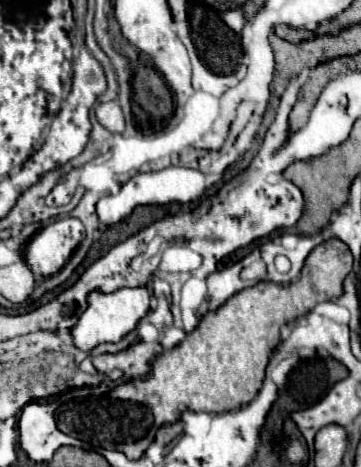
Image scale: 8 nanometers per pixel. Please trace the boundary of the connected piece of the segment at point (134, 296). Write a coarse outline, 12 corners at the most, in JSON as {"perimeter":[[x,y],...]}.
{"perimeter":[[147,286],[91,290],[75,346],[119,342],[147,314]]}

